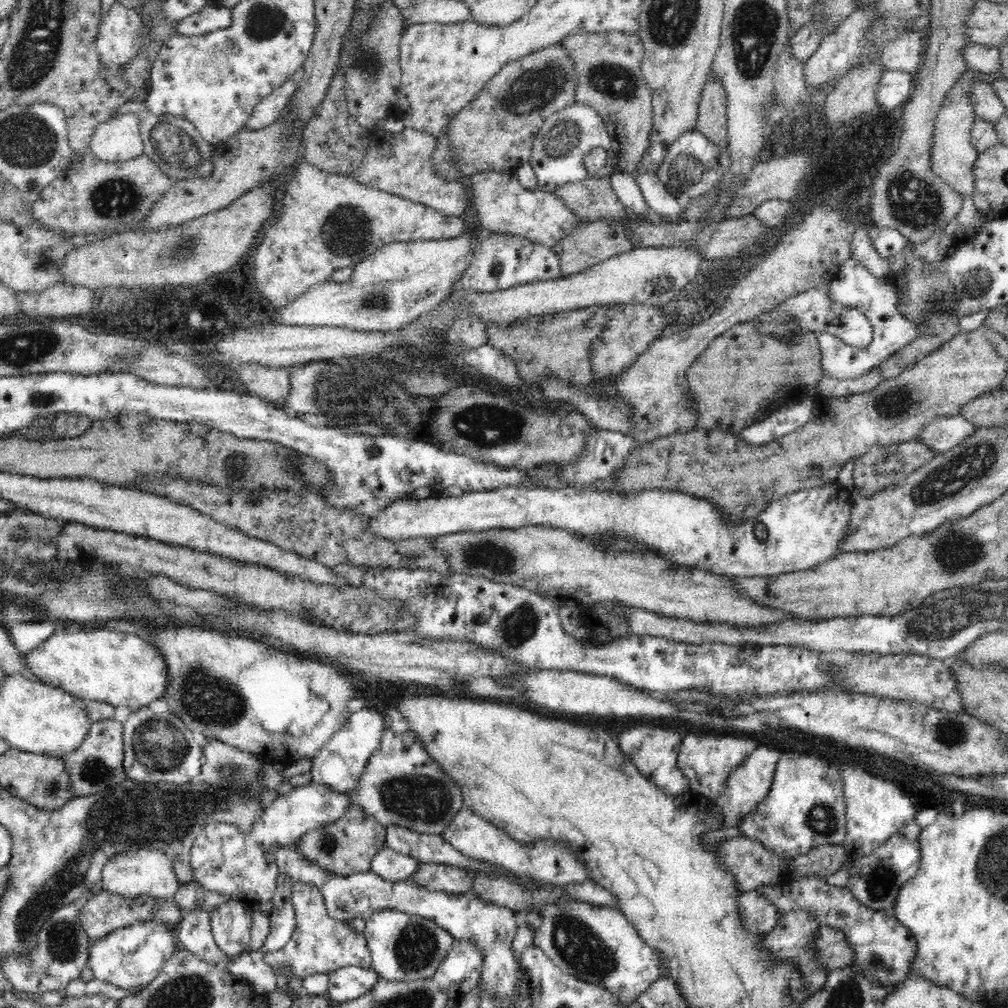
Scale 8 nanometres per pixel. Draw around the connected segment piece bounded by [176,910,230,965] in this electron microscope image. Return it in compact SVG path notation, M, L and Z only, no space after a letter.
M192 910L183 915L176 926L182 948L189 950L198 958L213 965L223 964L226 959L230 959L217 947L211 931L209 912Z

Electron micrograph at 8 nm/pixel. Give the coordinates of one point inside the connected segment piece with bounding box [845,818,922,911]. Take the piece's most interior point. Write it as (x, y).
(875, 880)

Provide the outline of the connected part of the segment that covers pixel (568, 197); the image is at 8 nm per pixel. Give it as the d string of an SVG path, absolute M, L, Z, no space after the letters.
M590 177L568 182L556 188L554 194L572 209L580 221L594 222L600 218L620 221L628 211L615 193L610 178Z

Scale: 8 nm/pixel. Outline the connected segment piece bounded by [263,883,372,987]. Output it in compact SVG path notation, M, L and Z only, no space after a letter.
M296 883L293 886L291 894L293 900L293 908L296 914L296 930L292 934L292 938L284 948L266 952L264 954L264 962L271 967L277 977L279 987L282 987L282 974L284 968L289 968L289 974L304 978L313 974L329 973L343 966L360 966L370 968L372 957L363 933L354 932L348 925L347 921L340 921L328 916L328 912L323 901L323 896L318 887L312 883Z

